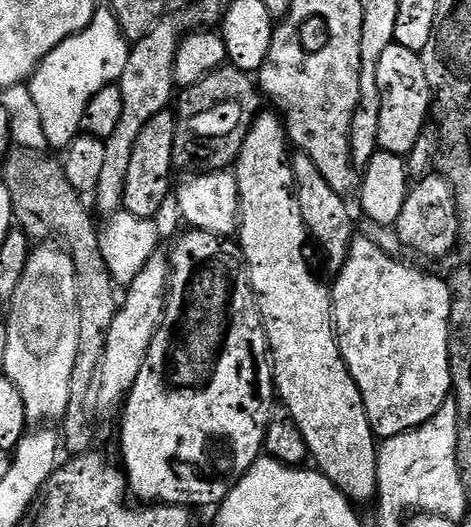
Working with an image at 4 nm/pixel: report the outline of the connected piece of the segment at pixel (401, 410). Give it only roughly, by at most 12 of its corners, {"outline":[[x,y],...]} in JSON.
{"outline":[[353,242],[332,285],[375,436],[453,396],[452,291]]}

